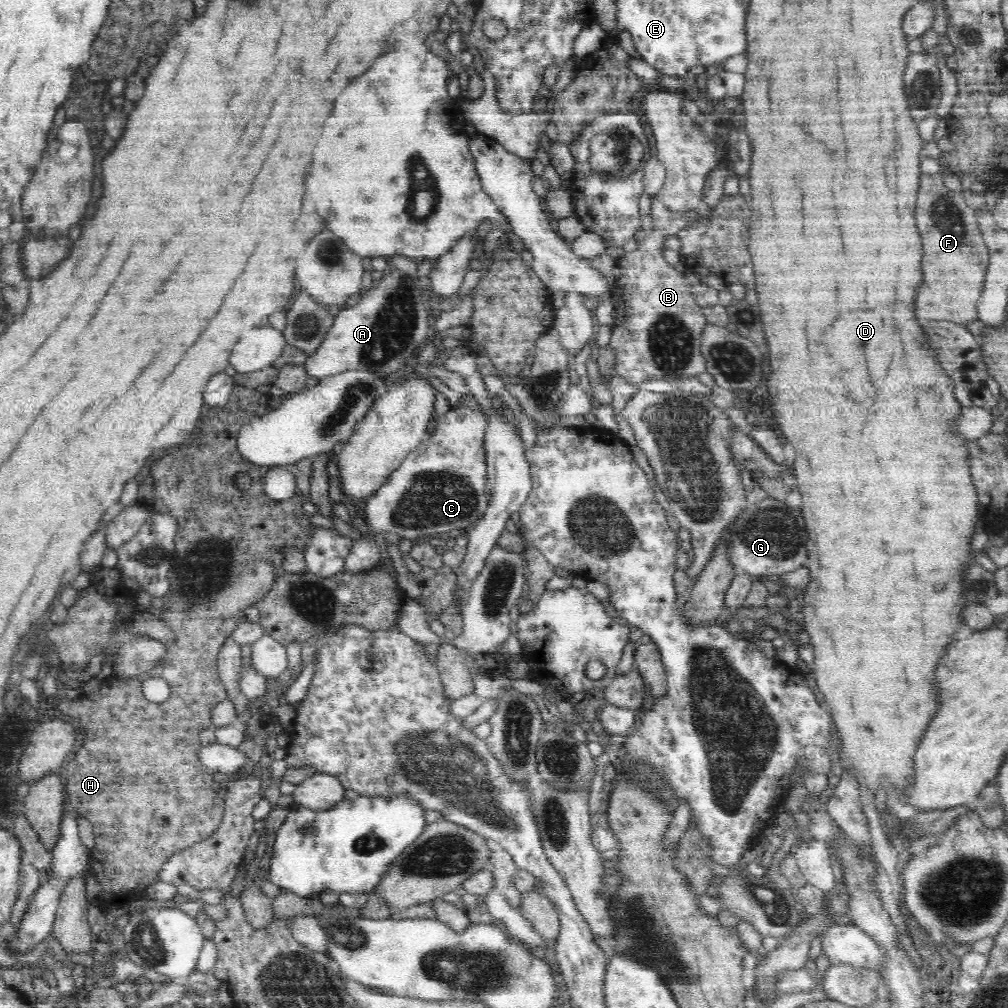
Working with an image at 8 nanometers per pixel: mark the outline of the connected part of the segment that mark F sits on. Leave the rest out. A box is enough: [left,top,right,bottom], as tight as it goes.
[916,173,989,324]

